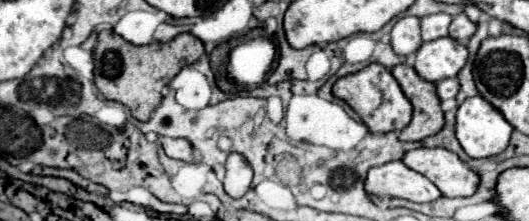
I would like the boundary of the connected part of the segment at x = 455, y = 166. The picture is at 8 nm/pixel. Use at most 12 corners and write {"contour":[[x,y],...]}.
{"contour":[[417,148],[403,162],[443,196],[473,196],[481,176],[455,152]]}

